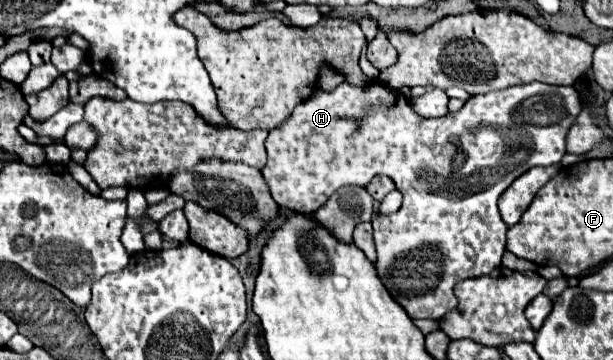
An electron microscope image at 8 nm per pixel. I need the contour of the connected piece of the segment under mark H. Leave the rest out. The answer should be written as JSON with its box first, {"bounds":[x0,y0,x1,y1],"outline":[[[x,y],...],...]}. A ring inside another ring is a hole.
{"bounds":[261,81,581,321],"outline":[[[343,81],[335,91],[317,89],[307,101],[303,101],[301,105],[297,105],[297,109],[293,109],[293,113],[285,119],[285,123],[281,123],[277,129],[269,131],[269,137],[265,141],[269,159],[267,159],[267,165],[261,173],[263,173],[263,179],[269,187],[269,191],[271,191],[271,197],[277,201],[277,205],[287,207],[287,209],[298,213],[311,214],[316,212],[339,187],[366,187],[375,175],[391,177],[395,181],[397,189],[403,195],[403,207],[397,213],[377,215],[373,219],[373,231],[375,231],[373,237],[375,237],[375,245],[377,245],[377,263],[375,263],[375,267],[377,267],[377,273],[379,273],[381,281],[385,283],[385,287],[393,295],[393,299],[397,303],[401,303],[401,307],[405,307],[405,311],[409,313],[411,319],[435,319],[435,321],[439,321],[445,313],[449,313],[451,309],[457,307],[457,299],[453,297],[453,285],[457,281],[463,281],[463,279],[469,279],[469,277],[479,277],[479,275],[489,275],[495,267],[501,265],[507,225],[501,221],[501,215],[497,211],[499,195],[519,175],[523,175],[531,167],[547,167],[547,165],[557,165],[561,161],[561,157],[565,155],[567,131],[573,125],[573,121],[577,119],[579,111],[581,111],[581,101],[579,101],[579,93],[575,91],[575,87],[559,87],[559,85],[547,85],[547,83],[527,83],[527,85],[519,85],[519,87],[493,91],[493,93],[487,93],[487,95],[473,95],[457,113],[449,113],[441,119],[423,119],[421,115],[417,115],[411,109],[407,97],[397,89],[389,89],[387,85],[381,85],[379,81],[369,83],[369,85],[353,85],[353,83]],[[415,249],[419,249],[419,255],[407,255]]]}

